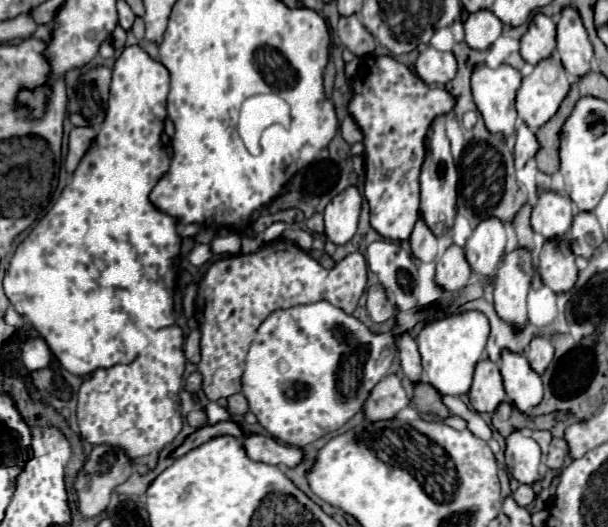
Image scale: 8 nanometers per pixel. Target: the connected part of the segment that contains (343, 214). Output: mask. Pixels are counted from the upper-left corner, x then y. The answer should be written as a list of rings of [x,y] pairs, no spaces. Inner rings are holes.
[[[357,186],[345,188],[325,208],[325,234],[335,244],[345,244],[357,232],[363,198]]]

